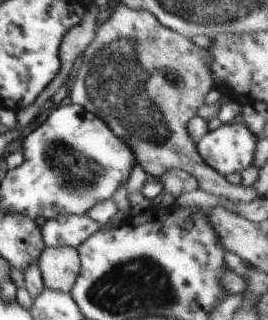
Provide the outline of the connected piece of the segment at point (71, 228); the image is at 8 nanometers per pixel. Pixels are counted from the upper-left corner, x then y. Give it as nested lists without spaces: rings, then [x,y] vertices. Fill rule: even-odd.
[[[57,214],[46,220],[40,229],[47,247],[70,246],[77,249],[88,236],[100,230],[101,226],[87,214]]]

